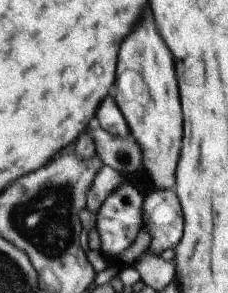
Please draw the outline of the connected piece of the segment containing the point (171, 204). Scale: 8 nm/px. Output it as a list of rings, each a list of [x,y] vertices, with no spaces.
[[[153,191],[143,199],[141,229],[145,228],[150,237],[148,248],[143,252],[147,256],[159,256],[161,251],[173,247],[181,237],[181,227],[181,209],[173,191]]]

